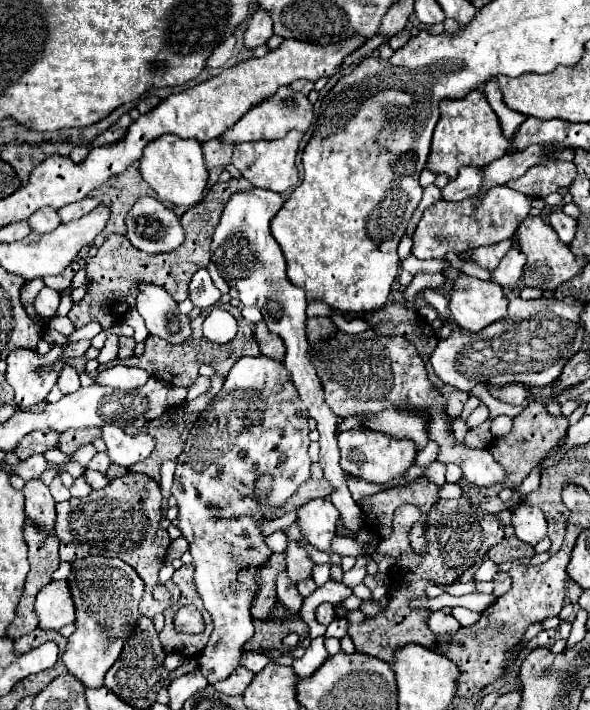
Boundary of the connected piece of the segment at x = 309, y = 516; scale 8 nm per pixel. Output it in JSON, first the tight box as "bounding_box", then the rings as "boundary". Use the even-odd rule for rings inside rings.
{"bounding_box":[298,499,341,565],"boundary":[[[312,499],[298,509],[298,521],[308,537],[308,543],[330,555],[334,565],[341,564],[340,555],[332,551],[332,539],[340,521],[338,509],[330,499]]]}

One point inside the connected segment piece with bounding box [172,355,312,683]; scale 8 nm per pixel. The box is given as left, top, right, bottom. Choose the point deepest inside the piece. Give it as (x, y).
(257, 424)

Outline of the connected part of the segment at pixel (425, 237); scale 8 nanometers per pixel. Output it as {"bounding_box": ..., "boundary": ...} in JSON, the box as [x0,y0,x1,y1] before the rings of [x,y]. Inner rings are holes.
{"bounding_box":[412,187,532,259],"boundary":[[[492,187],[480,199],[438,201],[428,207],[414,231],[412,255],[418,259],[444,259],[448,253],[462,253],[482,245],[494,245],[512,239],[518,223],[530,213],[532,199],[508,187]]]}

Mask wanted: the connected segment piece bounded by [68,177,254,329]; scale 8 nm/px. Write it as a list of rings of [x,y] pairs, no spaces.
[[[244,177],[230,179],[226,183],[216,183],[206,193],[202,205],[188,209],[182,215],[182,225],[186,225],[186,241],[174,251],[152,255],[152,253],[144,253],[140,249],[134,249],[134,245],[130,245],[126,235],[118,235],[118,233],[110,235],[104,241],[104,245],[98,249],[98,253],[86,261],[86,275],[90,279],[88,287],[86,287],[86,295],[80,303],[74,303],[74,307],[68,313],[68,319],[74,323],[74,327],[80,329],[90,321],[100,323],[104,329],[114,325],[116,321],[122,319],[124,313],[134,309],[140,285],[146,285],[146,283],[154,283],[154,285],[164,287],[178,303],[184,301],[188,297],[188,283],[190,283],[192,275],[198,269],[208,267],[212,233],[214,233],[216,225],[220,223],[222,209],[226,207],[226,203],[230,201],[230,197],[234,193],[248,191],[248,189],[252,191],[254,185],[250,181],[246,181]]]

